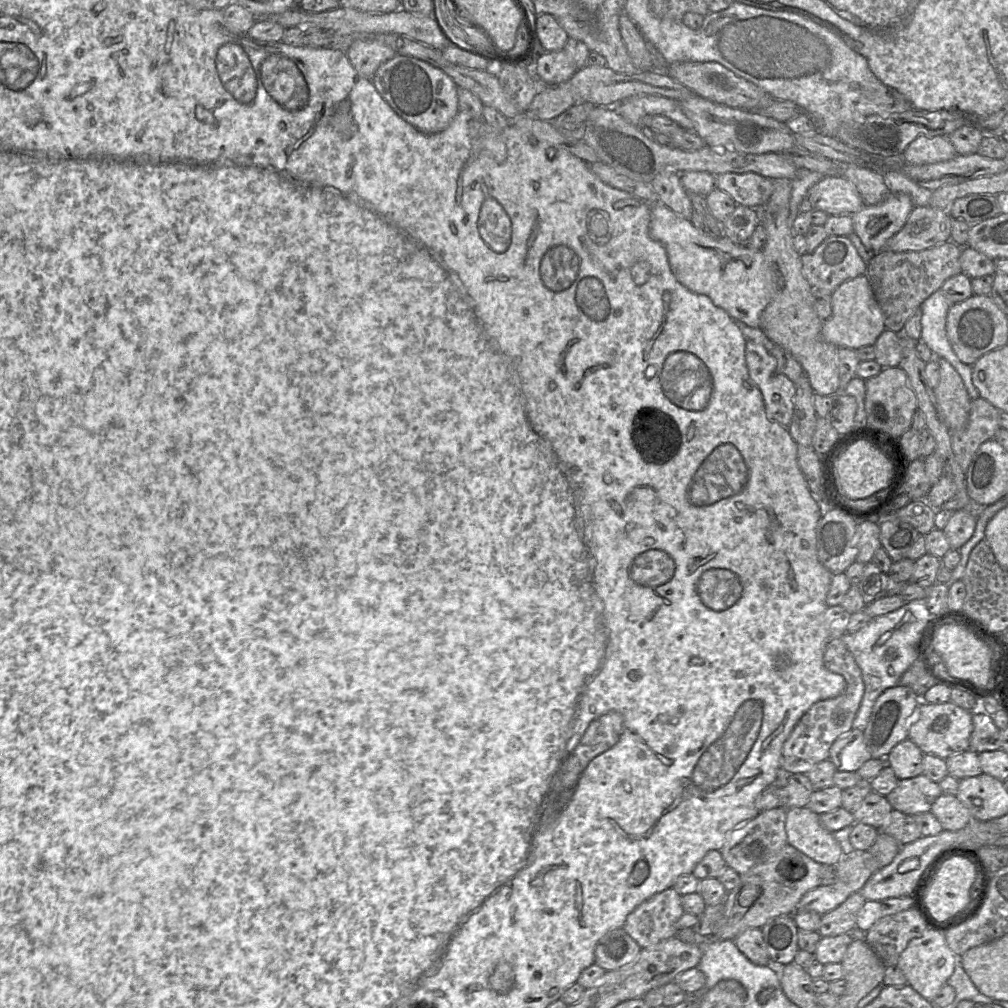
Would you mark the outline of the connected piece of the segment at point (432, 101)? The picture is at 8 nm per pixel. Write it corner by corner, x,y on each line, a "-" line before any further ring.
396,54
378,67
371,80
394,112
425,134
442,132
459,112
456,83
439,68
417,58

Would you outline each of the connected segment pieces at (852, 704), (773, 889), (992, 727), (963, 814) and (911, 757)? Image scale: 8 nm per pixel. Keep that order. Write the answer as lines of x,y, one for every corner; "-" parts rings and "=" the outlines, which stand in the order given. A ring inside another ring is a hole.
841,638
829,639
824,653
824,665
829,671
837,673
845,679
846,688
842,694
836,697
816,702
801,717
783,745
782,773
807,774
816,764
829,759
832,744
853,729
852,724
864,695
864,682
854,656
=
786,844
776,855
747,873
740,875
741,882
734,890
729,891
724,899
726,924
722,926
715,938
733,940
749,928
761,929
766,922
780,916
793,915
801,898
809,891
820,886
820,872
824,865
812,860
793,846
-
743,885
759,885
762,893
750,907
739,903
=
980,711
972,713
973,731
970,738
970,750
978,753
1001,750
1000,729
994,724
992,716
=
942,794
932,805
930,812
945,831
962,830
972,821
968,809
953,795
=
908,738
898,743
886,758
886,764
899,780
923,774
923,752

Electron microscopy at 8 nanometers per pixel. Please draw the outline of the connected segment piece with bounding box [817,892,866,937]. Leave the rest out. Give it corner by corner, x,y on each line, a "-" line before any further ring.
860,892
852,894
837,908
821,916
817,933
821,937
850,934
856,927
858,913
865,901

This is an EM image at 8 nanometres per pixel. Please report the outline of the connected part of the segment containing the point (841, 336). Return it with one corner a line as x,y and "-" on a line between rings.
860,275
845,281
832,293
832,314
823,321
821,335
825,341
836,347
857,350
864,346
874,346
885,329
883,313
869,279
866,275

